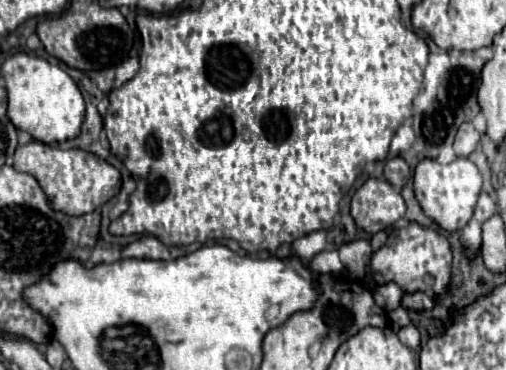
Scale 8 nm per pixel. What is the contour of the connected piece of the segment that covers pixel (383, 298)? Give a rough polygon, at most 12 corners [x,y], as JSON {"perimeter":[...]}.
{"perimeter":[[396,283],[374,291],[374,301],[386,311],[394,311],[402,301]]}

